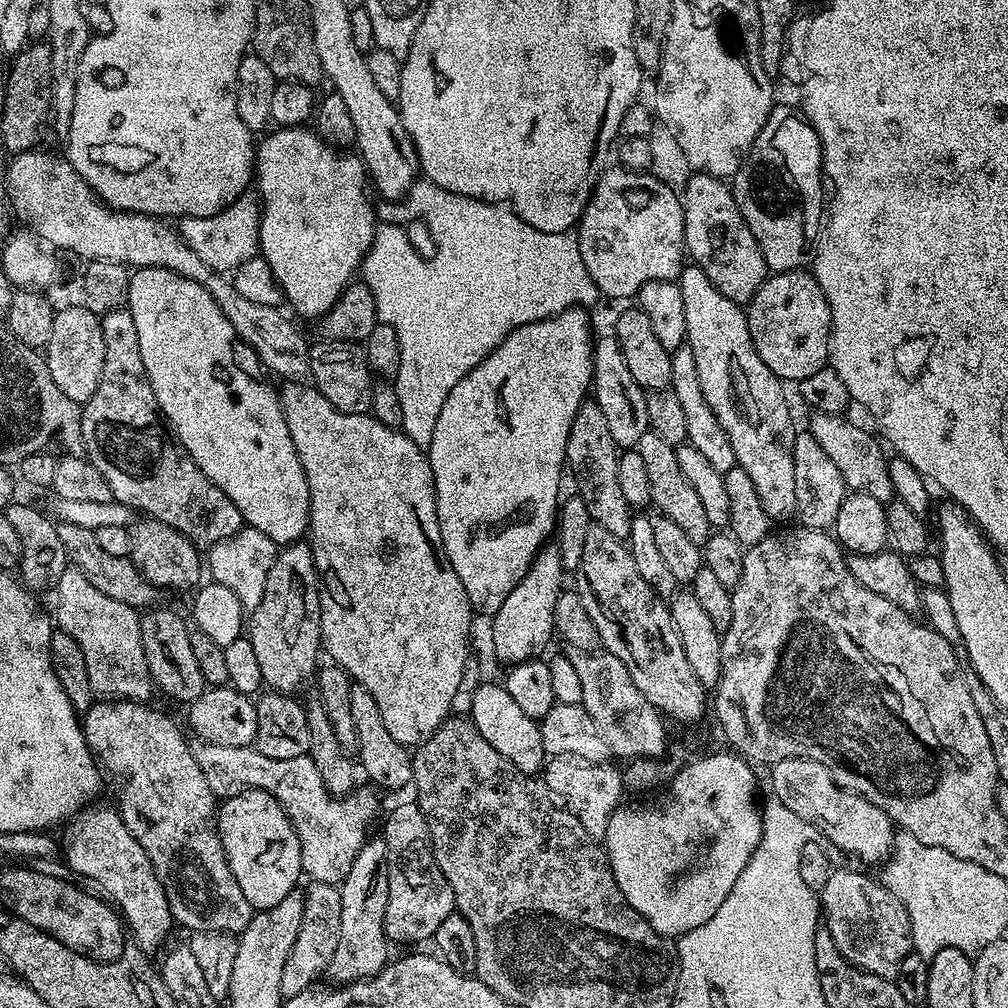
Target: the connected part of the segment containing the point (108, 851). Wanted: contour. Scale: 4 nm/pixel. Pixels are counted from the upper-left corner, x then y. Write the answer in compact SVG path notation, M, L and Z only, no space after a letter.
M89 807L67 821L68 849L64 856L69 866L77 872L77 877L89 876L97 884L95 887L119 908L138 947L144 953L152 954L167 938L168 931L174 928L166 890L158 880L154 866L150 866L146 850L138 846L138 838L126 830L119 811L115 807L96 807Z

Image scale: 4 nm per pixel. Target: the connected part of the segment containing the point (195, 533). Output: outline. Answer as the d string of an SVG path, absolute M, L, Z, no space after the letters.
M127 306L118 310L110 310L100 317L102 326L102 342L106 346L106 358L102 362L102 378L98 382L98 390L88 399L80 410L82 426L82 452L86 459L98 470L102 470L102 478L110 482L112 499L140 514L147 514L153 520L166 522L166 526L174 526L197 549L213 548L218 542L238 534L245 527L242 514L206 474L190 458L190 454L170 431L154 398L154 390L148 381L146 366L142 366L142 350L138 350L138 330L134 326L134 318Z

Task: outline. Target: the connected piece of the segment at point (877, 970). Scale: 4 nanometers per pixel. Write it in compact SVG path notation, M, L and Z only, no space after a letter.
M837 867L830 874L826 886L818 894L823 919L836 943L836 949L845 956L855 968L870 974L878 974L887 980L895 977L898 966L912 947L912 922L906 906L879 879L871 880L864 872L852 868Z

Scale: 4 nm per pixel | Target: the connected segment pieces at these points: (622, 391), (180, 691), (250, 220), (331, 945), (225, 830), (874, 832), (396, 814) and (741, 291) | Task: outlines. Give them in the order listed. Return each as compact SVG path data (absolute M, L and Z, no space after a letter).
M608 334L595 341L592 378L594 399L598 406L602 406L602 414L606 414L606 423L610 425L610 435L613 436L617 449L635 449L636 443L648 428L648 397L644 389L638 386L638 382L634 382L630 366L626 366L626 358L622 358L622 350L615 335Z
M156 608L145 611L140 617L142 630L142 650L148 663L148 673L152 675L152 683L168 696L181 700L184 706L198 699L206 690L202 670L194 658L194 650L190 646L188 624L176 612L168 608Z
M251 195L239 196L230 206L226 206L218 214L210 214L206 218L182 216L178 220L180 237L216 272L231 274L242 262L260 251L260 204Z
M309 883L304 892L304 910L302 926L298 926L298 938L294 938L294 946L290 950L290 958L286 958L286 967L282 969L282 997L302 994L302 990L313 987L319 976L323 977L330 966L330 958L334 958L334 950L338 950L338 938L342 934L342 898L340 890L334 884Z
M243 788L238 794L227 797L219 805L216 813L216 828L220 832L220 841L226 854L226 862L242 889L246 894L246 902L254 910L278 906L286 894L297 891L299 880L302 880L300 867L300 843L298 834L292 825L292 819L285 812L279 800L270 795L266 790L257 788Z
M786 758L771 769L772 780L776 783L775 791L783 797L786 806L798 814L806 823L812 825L817 833L825 836L833 849L841 848L852 856L861 856L864 860L883 862L888 859L894 843L894 825L892 819L874 802L865 796L843 788L832 777L832 771L822 762L810 758Z
M409 802L409 804L400 804L388 816L388 821L384 824L384 832L382 839L386 842L386 862L388 863L388 897L386 898L386 918L384 919L384 933L388 935L389 941L400 944L416 944L419 940L431 941L436 935L438 926L442 926L442 922L449 916L451 912L456 911L456 899L454 898L454 890L450 890L450 882L446 882L446 878L442 874L442 870L436 861L436 850L432 846L432 835L430 834L430 826L428 820L422 814L419 804Z
M693 171L692 177L682 188L684 206L684 246L691 263L710 278L710 282L722 295L736 304L747 305L748 301L768 279L770 273L762 250L738 210L731 187L721 177L708 172Z

